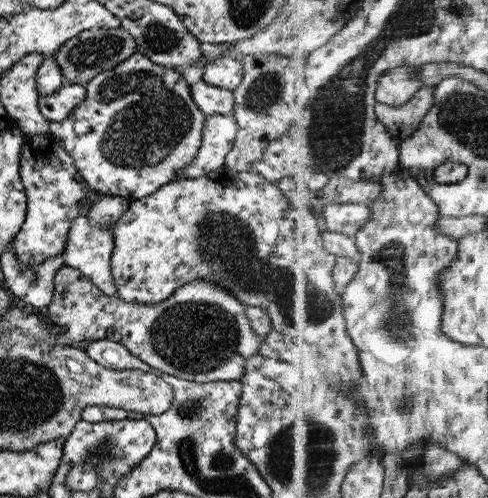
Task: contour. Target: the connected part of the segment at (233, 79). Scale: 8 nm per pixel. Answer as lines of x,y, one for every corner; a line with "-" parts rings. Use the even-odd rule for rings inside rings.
220,56
203,67
201,80
225,90
233,90
242,79
242,64
233,56

